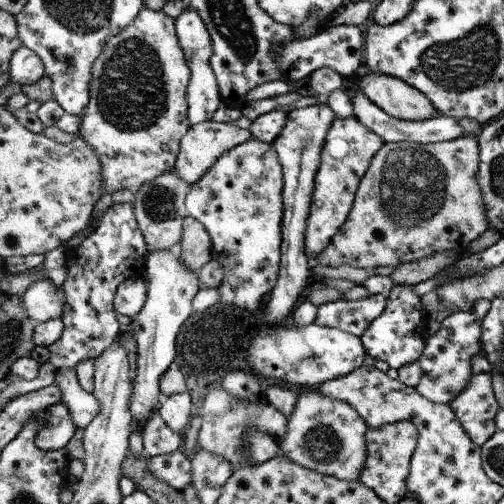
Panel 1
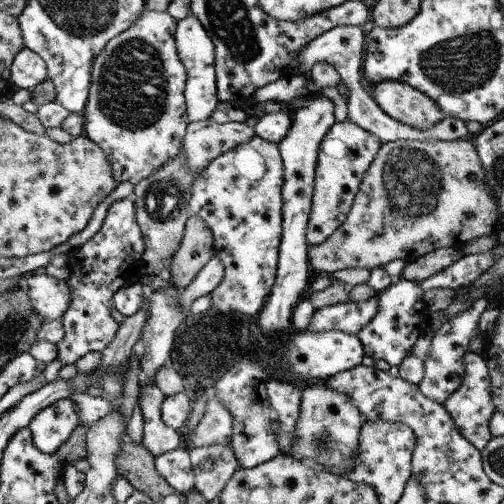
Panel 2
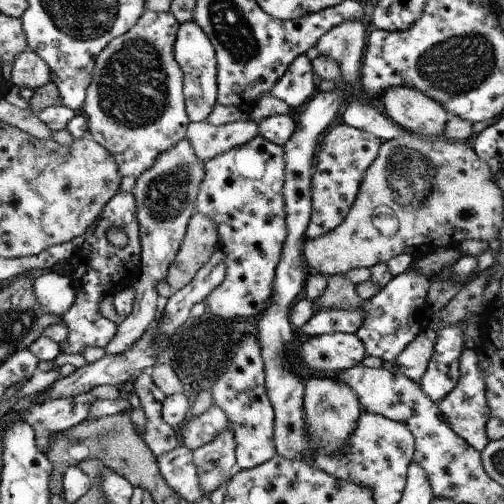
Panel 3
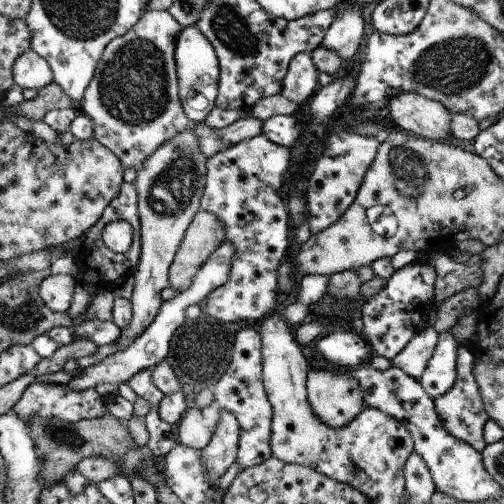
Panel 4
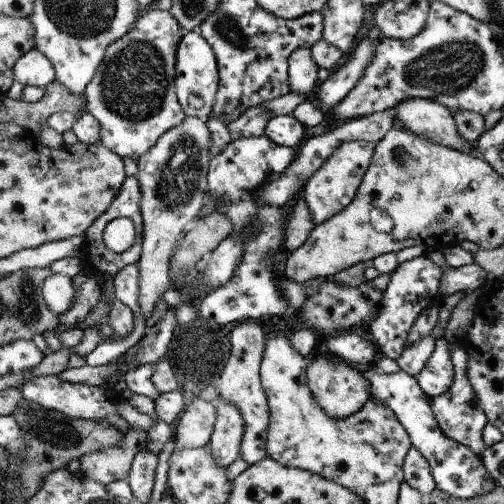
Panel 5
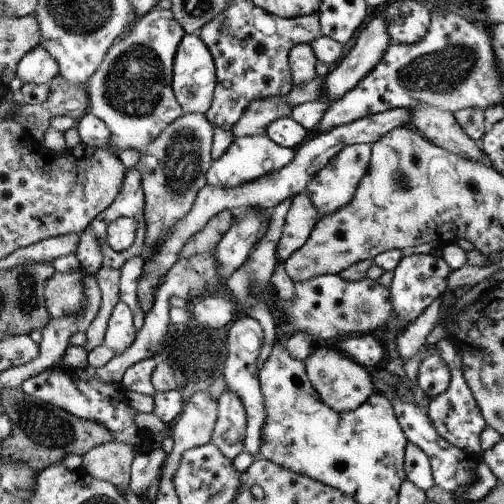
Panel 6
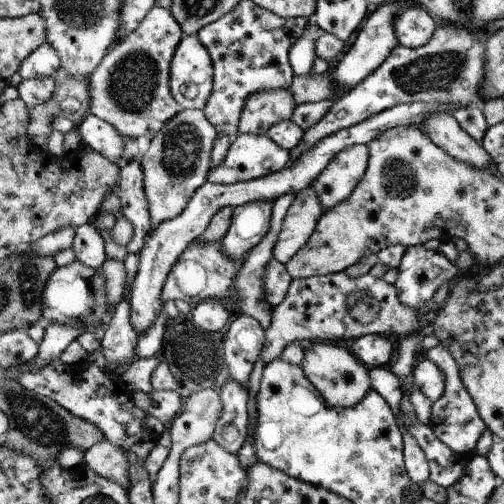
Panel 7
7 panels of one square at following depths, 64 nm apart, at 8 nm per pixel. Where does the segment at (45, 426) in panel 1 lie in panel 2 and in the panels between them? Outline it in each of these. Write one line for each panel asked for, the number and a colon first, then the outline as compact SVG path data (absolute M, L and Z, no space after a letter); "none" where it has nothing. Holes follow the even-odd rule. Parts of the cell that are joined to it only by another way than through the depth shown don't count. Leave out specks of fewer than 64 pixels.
2: M57 400L49 404L47 408L39 410L31 422L29 430L33 432L33 444L43 452L43 454L53 454L79 426L79 412L77 404L67 400Z

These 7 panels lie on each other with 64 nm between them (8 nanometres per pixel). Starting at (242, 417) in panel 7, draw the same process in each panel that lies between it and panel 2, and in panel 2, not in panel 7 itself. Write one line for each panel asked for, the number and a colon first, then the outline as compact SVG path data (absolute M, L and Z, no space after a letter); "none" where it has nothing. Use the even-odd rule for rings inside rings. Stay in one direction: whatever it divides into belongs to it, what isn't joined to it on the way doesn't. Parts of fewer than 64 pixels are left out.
2: M223 444L191 448L189 462L193 466L197 492L205 496L209 502L221 494L221 490L239 466L233 448Z
3: M231 424L223 430L223 434L215 436L209 444L193 450L193 462L199 470L199 482L209 496L221 482L229 478L231 466L235 460L235 430Z
4: M221 410L219 424L209 440L209 444L201 450L201 462L207 470L207 478L211 484L217 484L217 480L225 474L225 470L237 462L237 444L239 444L239 422L237 418Z
5: M217 400L215 402L215 426L211 432L211 440L207 446L211 446L213 456L217 460L217 464L221 468L227 468L235 458L239 458L241 454L241 438L243 438L243 418L241 418L241 410L237 410L235 404L227 402L227 400Z
6: M223 390L217 398L217 422L213 428L211 442L233 460L239 452L245 450L245 428L247 428L247 412L243 408L241 398L233 390Z

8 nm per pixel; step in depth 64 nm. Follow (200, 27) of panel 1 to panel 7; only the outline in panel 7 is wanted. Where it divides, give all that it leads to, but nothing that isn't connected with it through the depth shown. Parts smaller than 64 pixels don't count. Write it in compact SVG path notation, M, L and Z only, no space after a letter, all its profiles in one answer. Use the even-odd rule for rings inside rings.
M183 38L171 62L171 96L183 110L203 110L213 90L213 64L199 38Z

